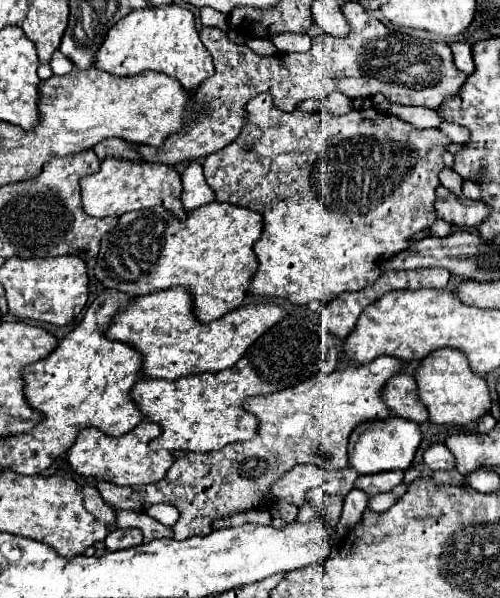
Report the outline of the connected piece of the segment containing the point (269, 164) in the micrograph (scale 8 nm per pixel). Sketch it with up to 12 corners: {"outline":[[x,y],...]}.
{"outline":[[268,93],[204,159],[250,293],[360,291],[438,219],[450,139]]}

